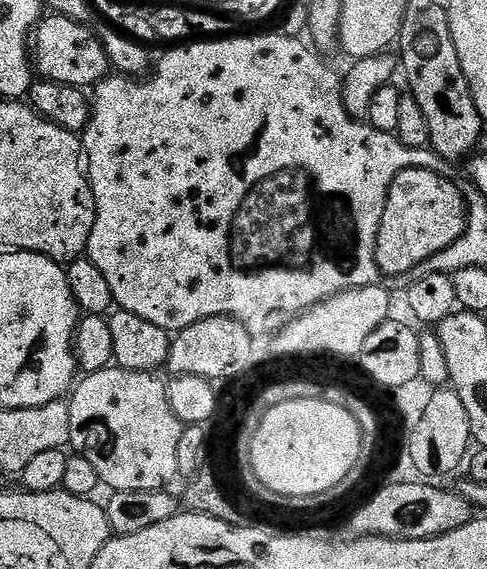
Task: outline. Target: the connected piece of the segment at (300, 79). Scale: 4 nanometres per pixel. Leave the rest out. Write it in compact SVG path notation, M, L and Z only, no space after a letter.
M238 34L233 38L206 40L205 42L190 42L185 46L171 47L174 49L172 49L159 64L157 61L152 74L147 75L145 78L131 78L121 74L107 75L106 79L101 80L93 89L90 121L86 127L86 131L81 133L80 136L82 151L84 153L84 171L89 179L90 189L96 202L96 222L92 226L92 234L88 238L85 255L104 273L104 279L108 281L108 286L112 286L114 303L121 311L136 314L139 318L144 318L144 322L153 322L155 326L160 326L163 330L171 334L182 332L188 326L192 326L204 318L231 316L242 323L243 326L250 331L251 336L261 338L261 336L268 335L267 337L269 337L271 334L281 332L287 324L291 324L293 320L301 316L303 312L309 312L314 304L324 302L336 294L347 292L353 288L363 288L369 284L379 283L380 273L376 262L377 234L380 231L380 222L384 216L385 203L388 202L389 187L392 186L393 179L396 178L401 171L408 170L409 168L423 168L424 170L438 172L440 175L449 178L454 176L455 165L449 160L440 158L429 147L409 148L408 146L404 146L404 142L398 140L395 133L381 132L373 128L368 122L356 120L350 116L344 106L344 98L342 97L342 76L339 75L339 73L334 73L333 70L318 57L321 55L319 55L309 43L306 43L307 45L301 44L303 42L301 39L285 34L279 34L279 36L242 35L243 34Z

